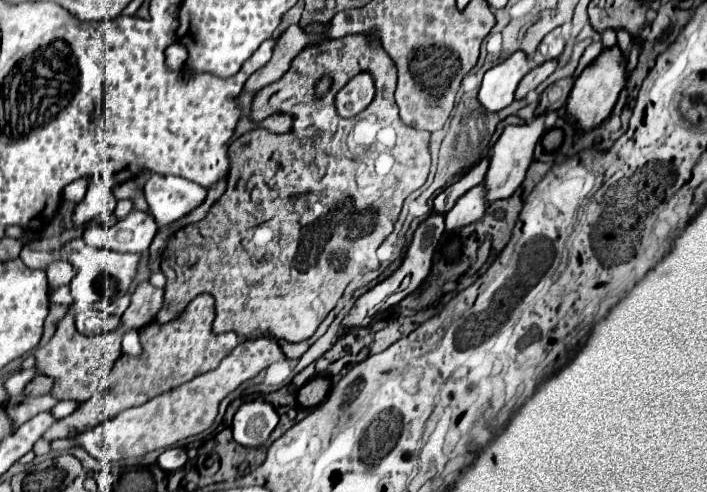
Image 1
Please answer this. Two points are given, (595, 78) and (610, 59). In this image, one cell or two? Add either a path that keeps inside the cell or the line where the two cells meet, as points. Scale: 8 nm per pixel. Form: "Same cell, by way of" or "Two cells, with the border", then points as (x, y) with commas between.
Same cell, by way of (603, 69)

